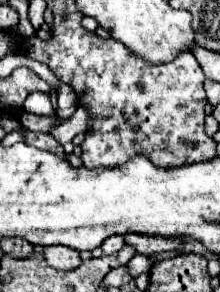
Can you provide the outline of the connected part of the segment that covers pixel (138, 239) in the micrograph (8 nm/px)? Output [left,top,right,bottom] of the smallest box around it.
[124,234,184,256]

